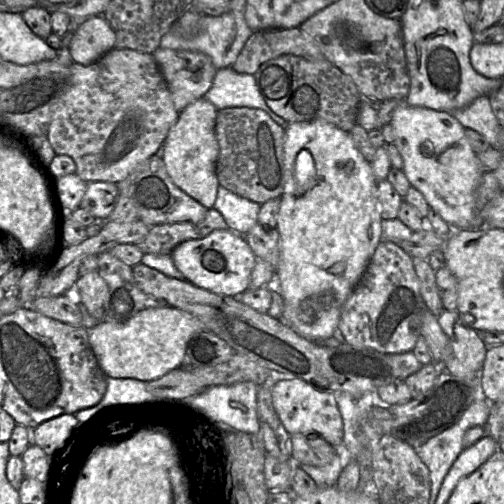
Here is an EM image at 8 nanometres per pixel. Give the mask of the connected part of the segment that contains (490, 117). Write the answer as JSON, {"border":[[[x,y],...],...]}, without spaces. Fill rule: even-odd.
{"border":[[[481,96],[452,115],[465,128],[483,135],[491,147],[499,149],[498,133],[502,128],[491,109],[489,96]]]}

